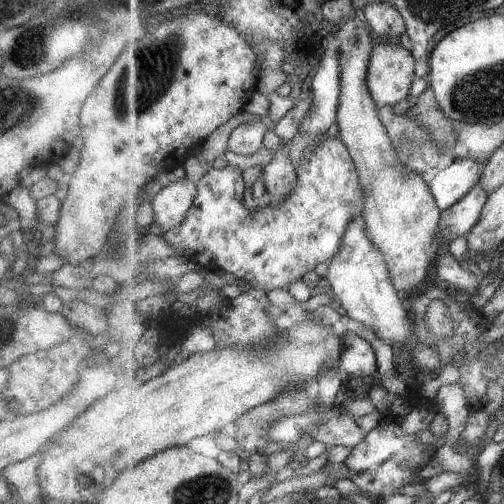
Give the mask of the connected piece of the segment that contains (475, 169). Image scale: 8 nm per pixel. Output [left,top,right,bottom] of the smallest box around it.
[428,156,491,210]

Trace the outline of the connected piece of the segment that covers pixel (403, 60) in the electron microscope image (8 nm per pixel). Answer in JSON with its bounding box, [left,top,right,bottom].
[367,42,415,108]

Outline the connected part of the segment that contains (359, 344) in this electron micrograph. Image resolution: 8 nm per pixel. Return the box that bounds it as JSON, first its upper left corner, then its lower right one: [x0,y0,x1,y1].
[339,332,384,376]

